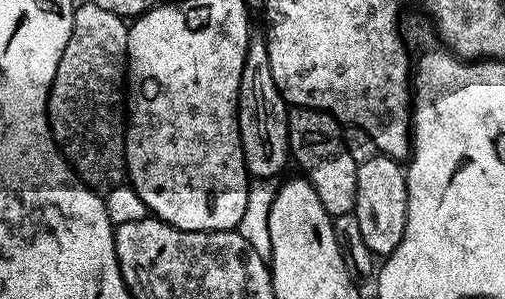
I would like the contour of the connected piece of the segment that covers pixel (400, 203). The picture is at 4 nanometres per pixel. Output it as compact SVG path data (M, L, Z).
M378 153L372 160L364 160L364 164L358 166L356 188L355 214L360 222L360 234L369 250L384 258L399 246L406 231L408 188L405 169L395 159Z

